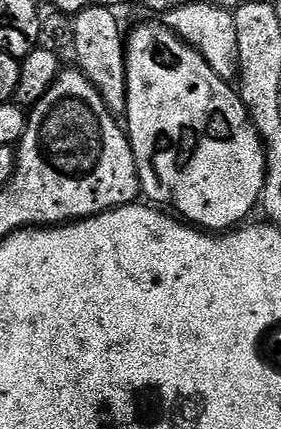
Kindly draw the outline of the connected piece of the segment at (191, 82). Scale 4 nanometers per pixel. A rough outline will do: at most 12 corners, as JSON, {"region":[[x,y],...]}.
{"region":[[164,25],[125,45],[144,198],[210,233],[261,201],[240,94]]}

